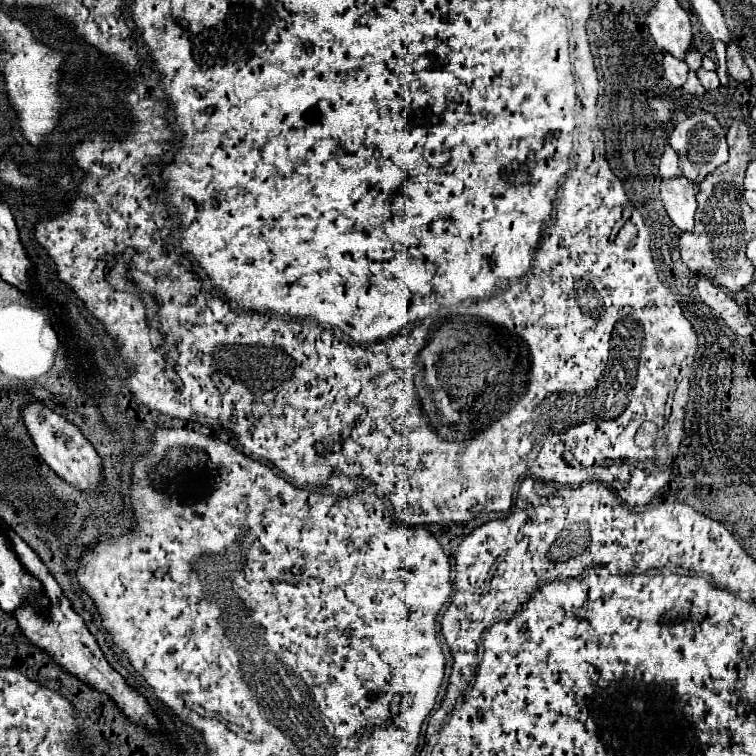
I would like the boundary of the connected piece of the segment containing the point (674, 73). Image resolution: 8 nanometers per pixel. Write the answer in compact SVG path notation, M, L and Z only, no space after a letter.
M664 53L664 73L666 73L666 79L674 85L674 87L682 87L686 83L686 77L688 77L688 65L680 59L676 59L674 55L670 53Z

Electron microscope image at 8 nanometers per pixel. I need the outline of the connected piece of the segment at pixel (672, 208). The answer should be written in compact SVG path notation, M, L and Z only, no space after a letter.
M686 177L662 181L662 185L660 185L662 203L664 203L670 219L674 219L674 223L678 227L682 227L684 231L694 227L694 213L698 207L696 193L698 193L698 185Z

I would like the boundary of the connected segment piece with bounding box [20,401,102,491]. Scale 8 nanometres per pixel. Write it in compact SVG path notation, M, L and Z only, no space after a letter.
M42 401L24 403L24 407L20 407L20 415L22 415L22 421L24 421L40 457L50 465L52 471L56 471L62 479L70 481L78 489L84 489L84 491L98 489L102 459L98 457L92 443L80 433L80 429L76 425L66 421L56 411L48 409Z

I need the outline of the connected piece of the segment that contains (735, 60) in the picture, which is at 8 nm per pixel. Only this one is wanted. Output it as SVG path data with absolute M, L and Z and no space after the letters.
M736 41L728 43L728 73L730 73L736 81L740 81L740 83L744 83L744 81L750 79L750 69L748 69L748 65L744 63L742 49L738 47Z

